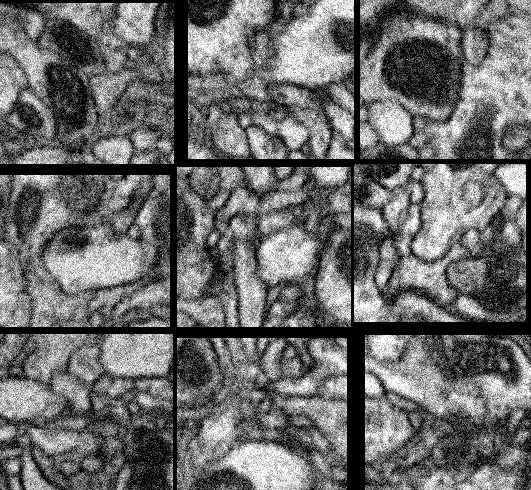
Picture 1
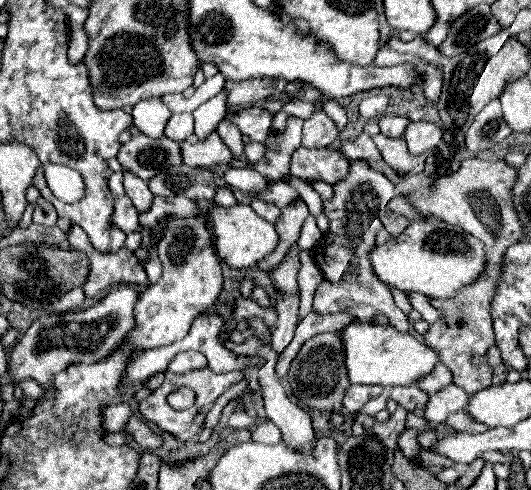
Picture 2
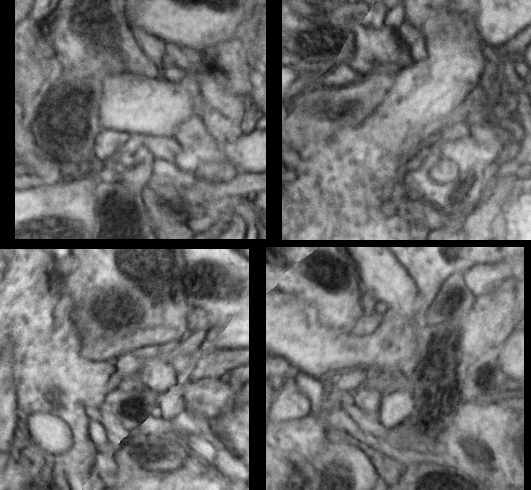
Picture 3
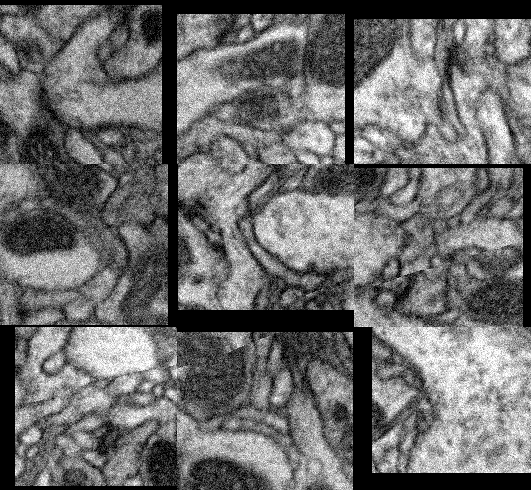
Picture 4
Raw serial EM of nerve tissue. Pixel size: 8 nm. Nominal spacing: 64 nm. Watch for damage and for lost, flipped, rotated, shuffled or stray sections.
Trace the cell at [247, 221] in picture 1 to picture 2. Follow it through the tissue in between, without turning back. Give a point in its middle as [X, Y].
[288, 227]

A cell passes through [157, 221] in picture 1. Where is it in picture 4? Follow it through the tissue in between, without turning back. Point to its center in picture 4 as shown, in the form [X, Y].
[162, 303]

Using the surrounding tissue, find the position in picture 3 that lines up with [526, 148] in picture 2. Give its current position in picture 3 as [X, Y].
[518, 393]

